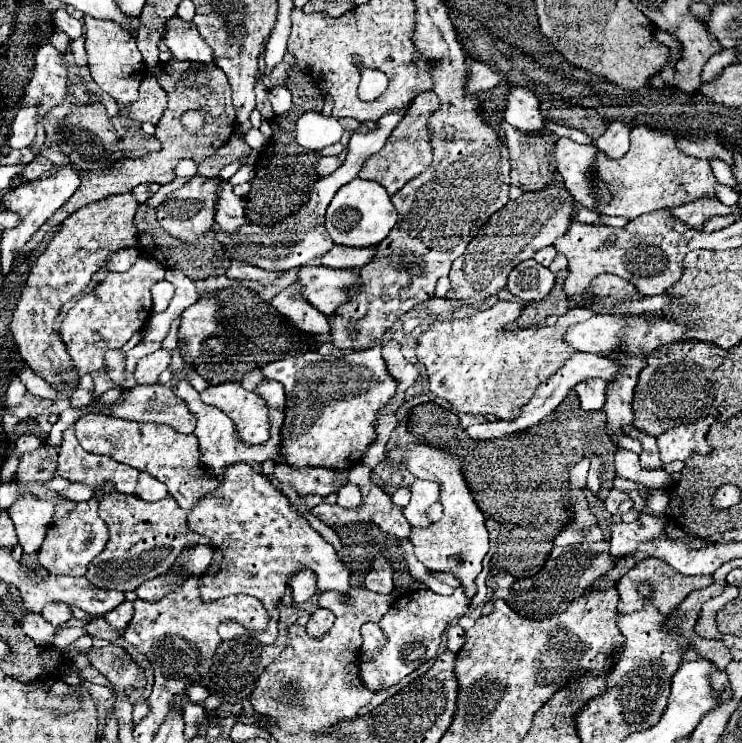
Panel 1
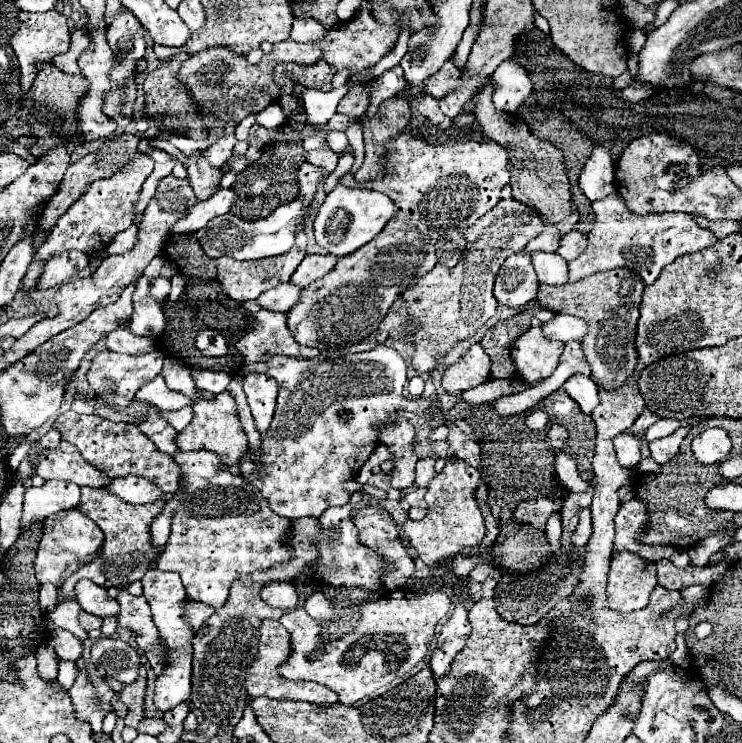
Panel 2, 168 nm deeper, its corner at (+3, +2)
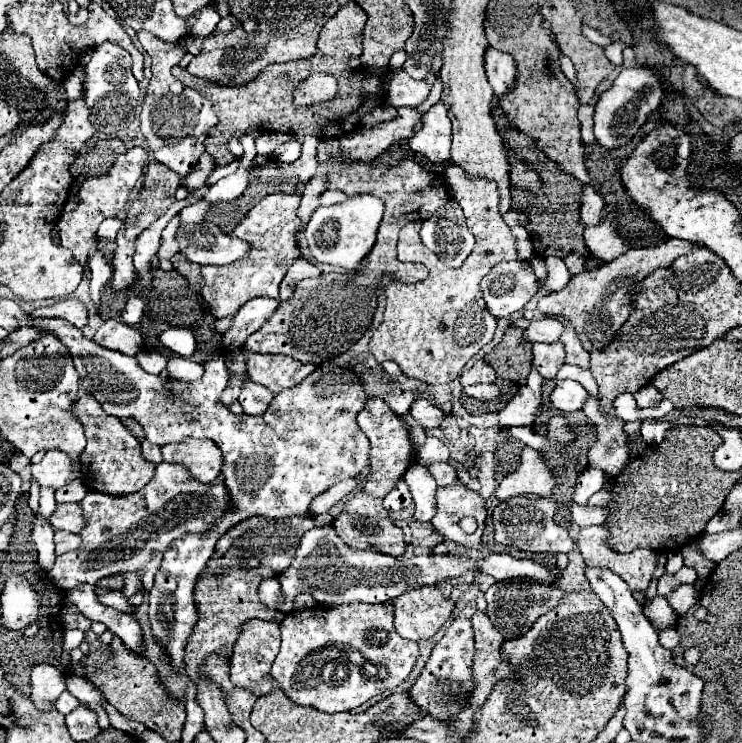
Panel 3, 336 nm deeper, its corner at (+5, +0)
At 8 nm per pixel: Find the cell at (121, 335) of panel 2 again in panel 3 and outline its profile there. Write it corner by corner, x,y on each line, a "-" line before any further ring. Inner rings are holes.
108,319
92,337
94,343
120,351
124,355
136,355
142,349
142,335
138,329
120,323
116,319

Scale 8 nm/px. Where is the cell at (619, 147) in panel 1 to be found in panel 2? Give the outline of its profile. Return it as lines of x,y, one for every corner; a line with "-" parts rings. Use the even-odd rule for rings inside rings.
596,145
580,173
580,189
590,199
602,199
614,191
614,157
604,145

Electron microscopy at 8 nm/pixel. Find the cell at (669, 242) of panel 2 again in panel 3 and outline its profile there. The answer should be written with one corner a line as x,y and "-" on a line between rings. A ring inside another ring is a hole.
610,217
602,219
594,227
588,227
584,239
590,253
602,261
612,261
630,249
626,243
622,243
622,239
618,239
618,231
614,231
614,219

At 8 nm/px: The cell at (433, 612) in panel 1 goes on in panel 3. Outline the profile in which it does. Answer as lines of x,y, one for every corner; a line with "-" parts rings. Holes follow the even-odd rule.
352,603
346,607
310,607
302,611
290,611
280,623
282,647
276,655
270,675
278,681
284,693
302,707
314,707
322,713
352,711
366,701
382,693
392,693
412,671
420,651
414,641
402,639
394,631
394,607
392,603
368,605

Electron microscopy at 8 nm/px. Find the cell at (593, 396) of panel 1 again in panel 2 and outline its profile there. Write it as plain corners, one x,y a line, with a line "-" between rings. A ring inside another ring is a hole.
574,375
564,383
564,391
580,405
584,413
592,413
592,409
598,405
598,387
592,377

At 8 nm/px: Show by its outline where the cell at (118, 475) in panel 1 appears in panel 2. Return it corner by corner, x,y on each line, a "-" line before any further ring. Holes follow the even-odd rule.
62,441
56,449
50,449
48,455
40,461
36,473
42,479
62,479
72,481
80,487
108,487
112,483
112,477
108,477
98,467
94,469
92,463
84,461
80,451
68,443

